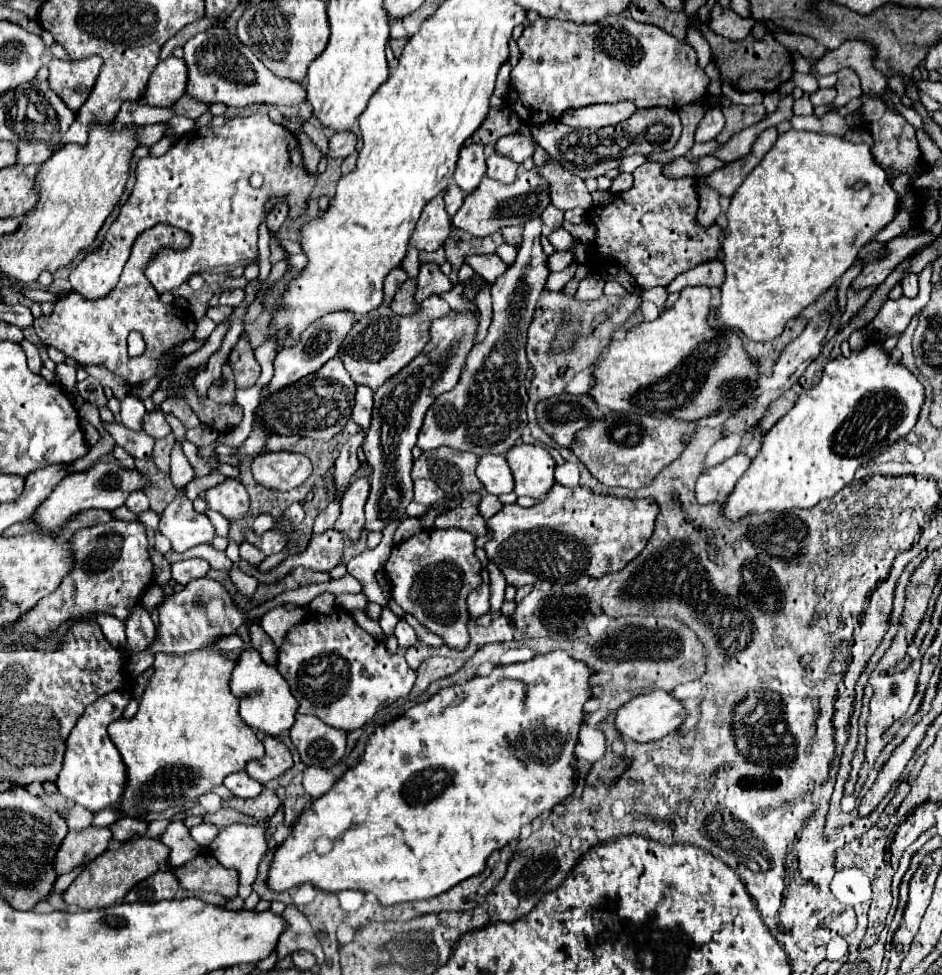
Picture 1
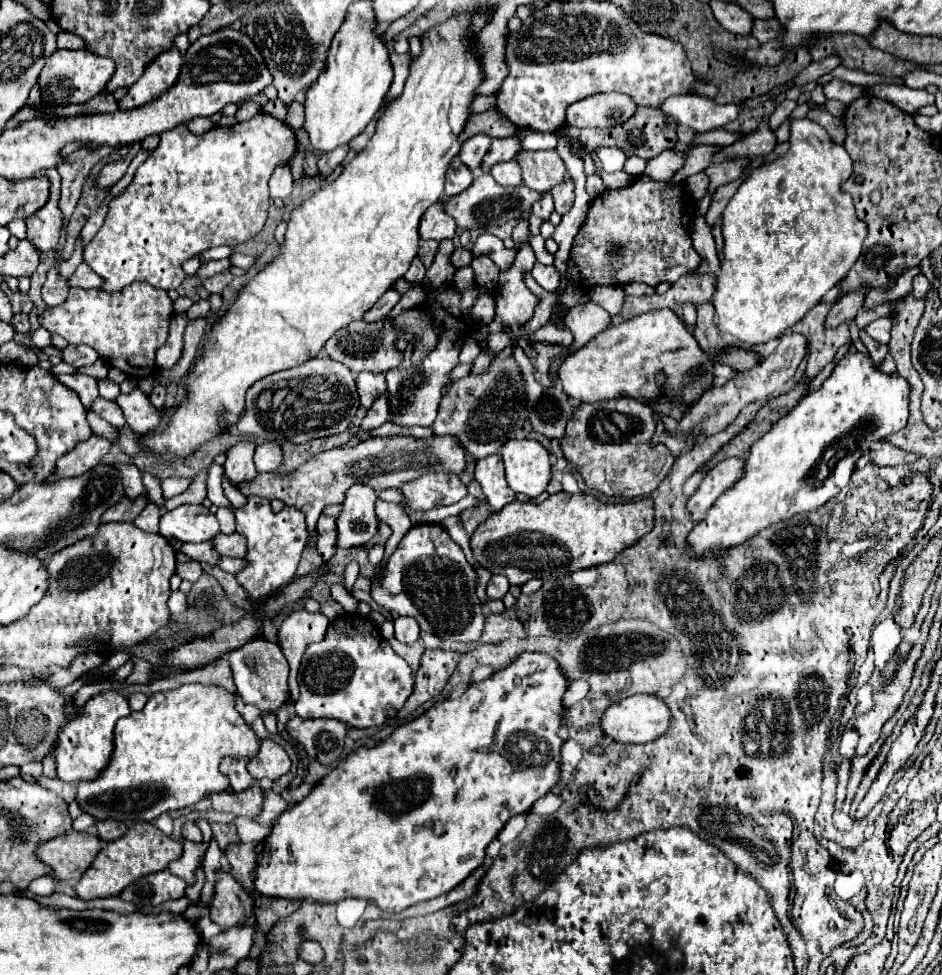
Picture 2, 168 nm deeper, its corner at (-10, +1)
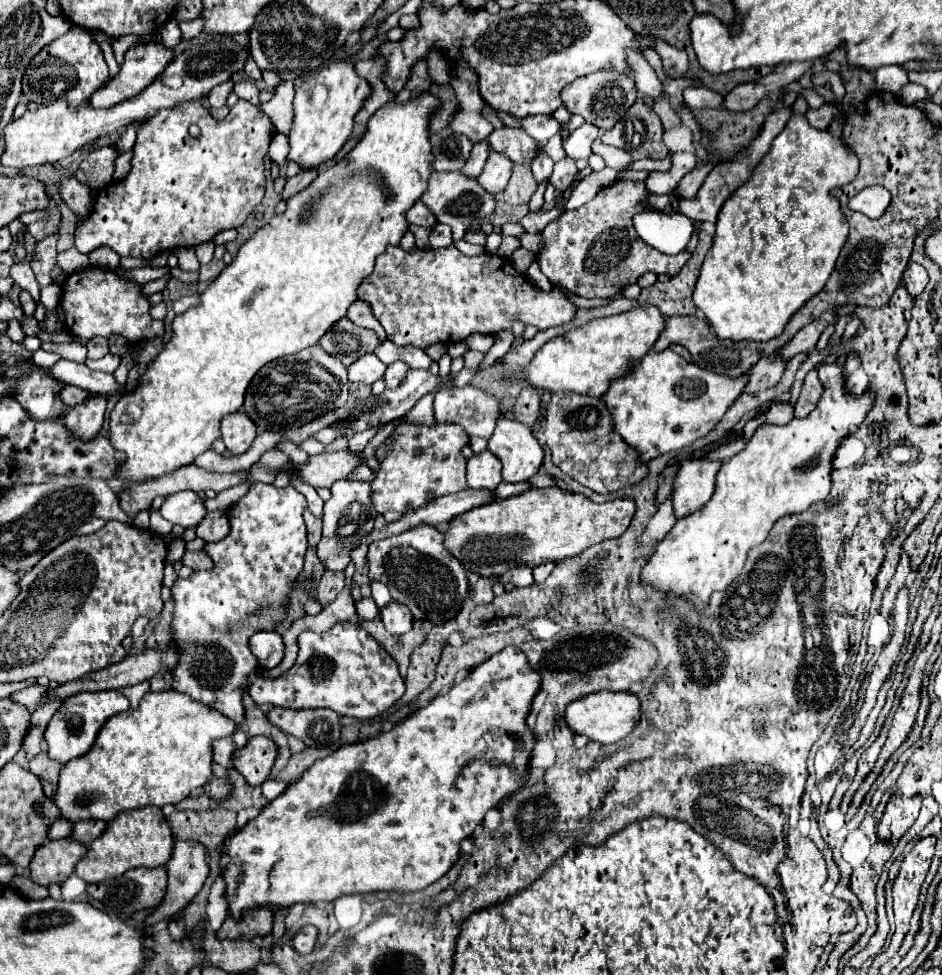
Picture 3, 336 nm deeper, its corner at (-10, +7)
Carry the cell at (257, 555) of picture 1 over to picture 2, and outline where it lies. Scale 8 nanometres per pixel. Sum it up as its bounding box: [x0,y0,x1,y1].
[212,533,246,557]

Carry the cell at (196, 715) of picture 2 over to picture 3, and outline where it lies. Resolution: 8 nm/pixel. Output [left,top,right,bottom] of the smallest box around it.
[56,691,236,821]

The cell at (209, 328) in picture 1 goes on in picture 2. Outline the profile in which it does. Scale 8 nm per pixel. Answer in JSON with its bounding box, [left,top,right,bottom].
[114,387,160,435]

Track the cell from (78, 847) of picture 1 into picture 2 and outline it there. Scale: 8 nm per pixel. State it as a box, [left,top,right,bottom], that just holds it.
[36,831,102,881]

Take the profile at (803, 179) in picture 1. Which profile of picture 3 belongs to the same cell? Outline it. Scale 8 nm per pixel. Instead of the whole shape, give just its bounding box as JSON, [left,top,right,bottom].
[694,115,858,343]

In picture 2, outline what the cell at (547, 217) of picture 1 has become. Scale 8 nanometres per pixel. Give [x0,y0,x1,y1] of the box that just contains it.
[552,181,574,215]

